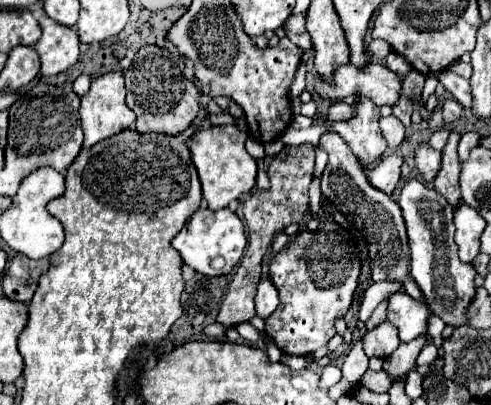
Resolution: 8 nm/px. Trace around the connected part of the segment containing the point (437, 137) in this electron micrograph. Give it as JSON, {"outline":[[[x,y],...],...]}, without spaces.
{"outline":[[[439,128],[433,132],[431,140],[429,140],[429,146],[435,148],[435,150],[443,150],[443,146],[447,144],[447,138],[449,138],[449,130],[447,128]]]}

